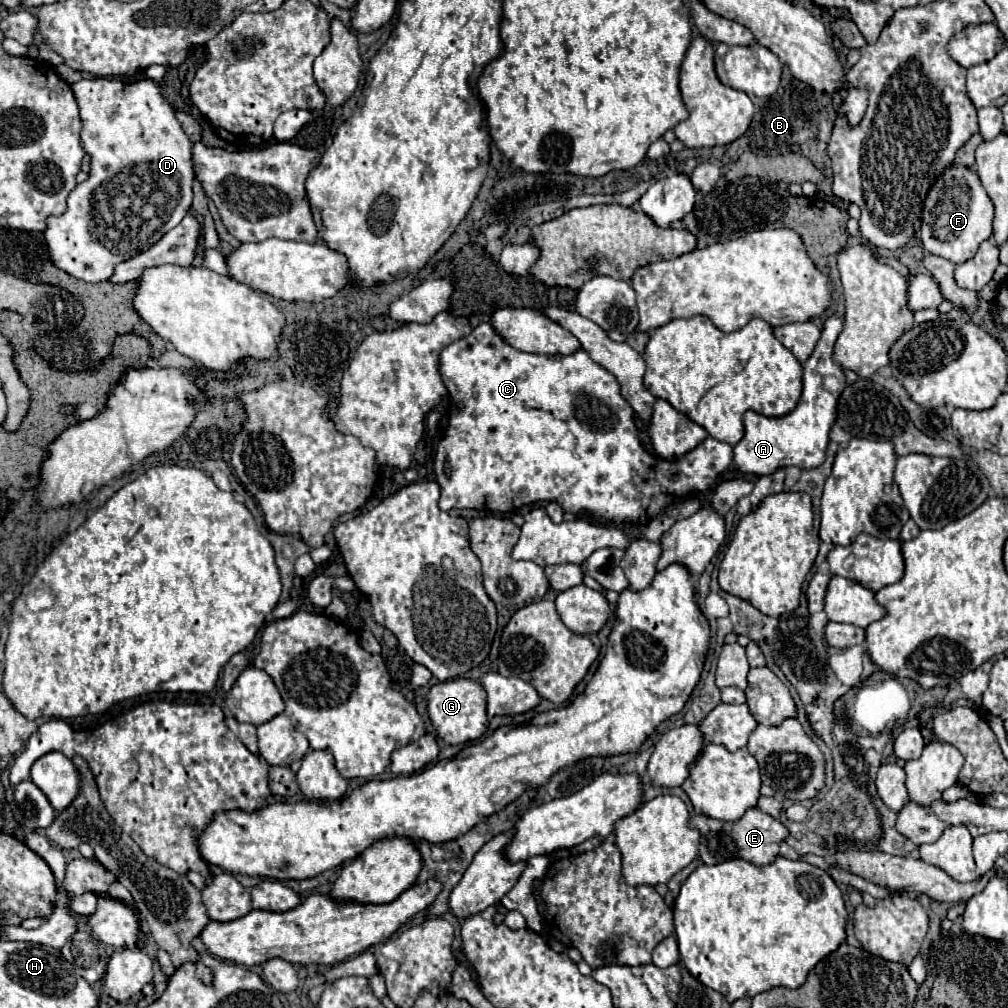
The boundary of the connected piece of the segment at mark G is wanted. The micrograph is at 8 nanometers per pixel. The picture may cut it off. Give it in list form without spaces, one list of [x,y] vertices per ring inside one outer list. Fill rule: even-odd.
[[[456,677],[454,681],[436,683],[428,693],[428,717],[436,729],[436,735],[448,745],[460,745],[482,737],[488,729],[486,715],[486,691],[478,681]]]

